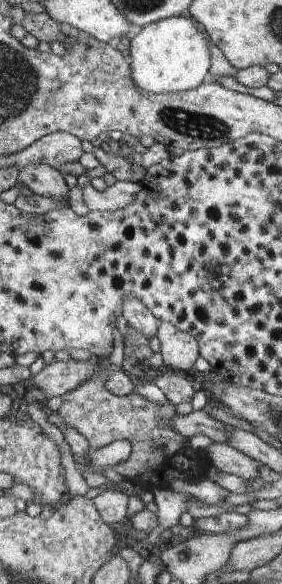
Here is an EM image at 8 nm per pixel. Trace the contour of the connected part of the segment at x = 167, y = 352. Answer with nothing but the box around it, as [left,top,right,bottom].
[158,322,201,375]

